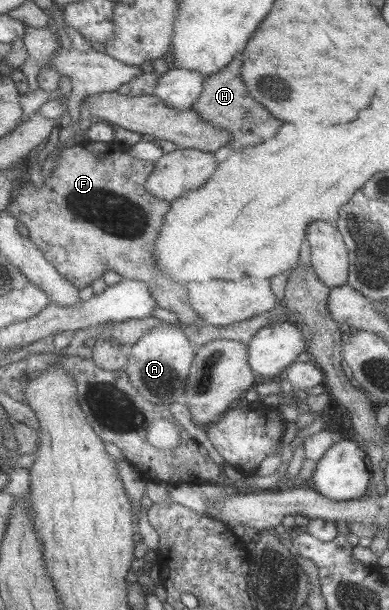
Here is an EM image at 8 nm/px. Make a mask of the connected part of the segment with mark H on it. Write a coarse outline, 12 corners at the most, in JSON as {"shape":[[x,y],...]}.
{"shape":[[237,56],[208,76],[193,106],[232,132],[237,151],[283,124],[252,95]]}

